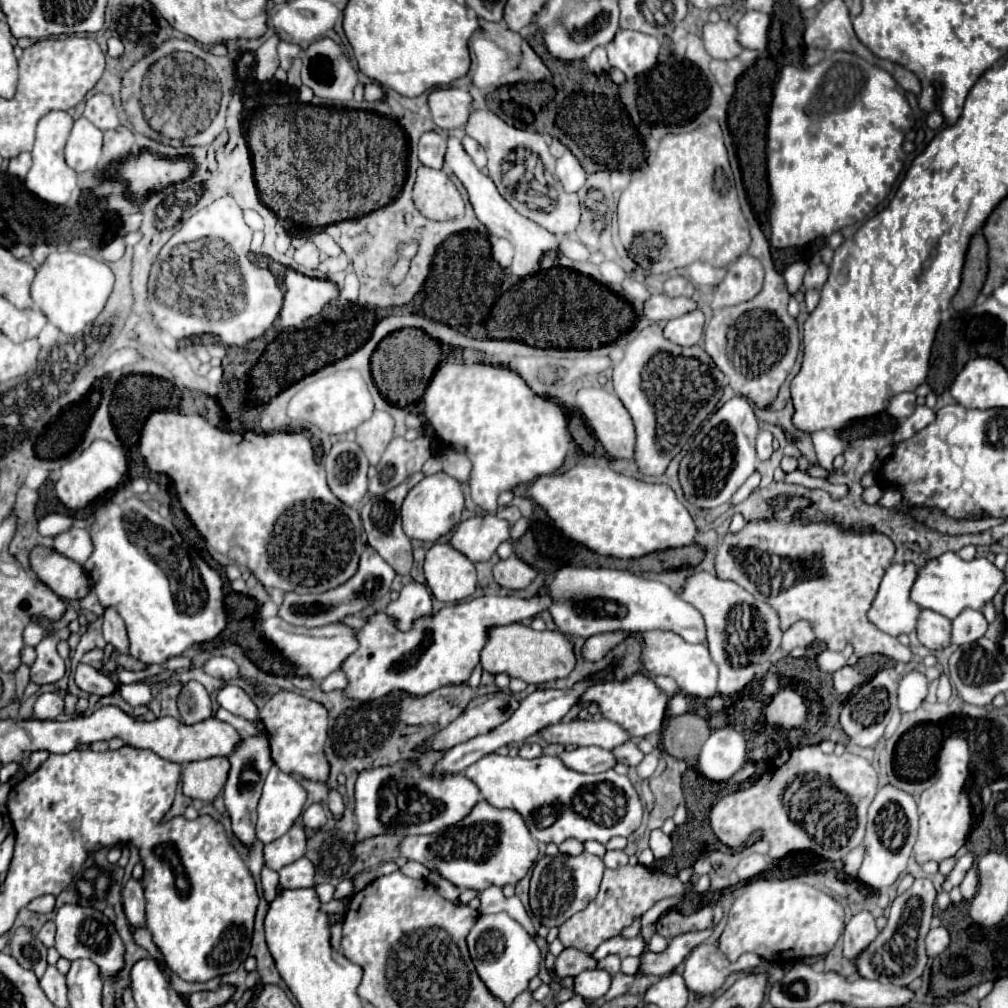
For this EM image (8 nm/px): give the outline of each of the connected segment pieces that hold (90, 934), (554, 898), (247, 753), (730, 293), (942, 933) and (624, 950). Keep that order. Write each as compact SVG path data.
M65 904L57 910L55 924L57 924L55 948L59 950L59 954L63 958L67 958L67 960L89 958L99 966L103 978L115 978L115 974L123 966L125 948L121 944L121 938L119 938L115 926L109 922L109 918L103 912L99 912L95 908L85 908L79 904Z
M583 852L579 856L567 856L567 854L557 854L557 856L543 856L531 876L531 892L529 892L529 904L533 916L547 928L561 926L565 920L569 920L575 912L581 912L587 908L591 900L595 900L601 878L603 878L603 860L599 856L593 856L589 852Z
M267 734L243 738L243 742L241 742L241 744L235 748L235 752L229 756L229 762L231 762L231 770L229 770L229 778L227 778L227 782L225 782L225 788L223 788L225 808L227 808L229 818L231 818L231 832L233 832L233 836L235 836L235 842L237 842L245 852L251 852L253 844L257 842L257 836L255 836L257 804L259 804L259 796L261 796L261 790L263 790L267 772L269 772L269 768L271 768L271 764L273 764Z
M743 254L739 256L737 262L731 264L727 276L717 286L713 300L711 300L711 308L719 310L719 308L743 304L751 300L753 296L757 296L761 288L763 288L761 262L749 254Z
M939 926L939 928L931 928L929 934L927 934L927 954L929 958L935 958L939 956L949 944L949 932L947 928Z
M615 936L607 942L603 942L595 952L593 952L593 958L601 960L609 954L619 954L621 958L625 956L641 956L643 952L643 938L641 936L635 936L635 938L623 938L623 936Z

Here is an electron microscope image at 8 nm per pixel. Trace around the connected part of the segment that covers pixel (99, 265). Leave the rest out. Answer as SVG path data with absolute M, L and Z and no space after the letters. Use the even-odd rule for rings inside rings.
M71 250L53 252L39 266L37 276L31 284L31 298L39 310L65 334L77 334L87 324L91 324L99 312L105 308L105 302L113 290L113 272L111 268L87 254L77 254Z

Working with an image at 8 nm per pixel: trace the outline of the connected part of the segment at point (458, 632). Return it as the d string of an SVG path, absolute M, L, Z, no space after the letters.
M535 594L529 598L519 596L481 596L467 602L441 608L435 616L427 616L415 622L409 632L399 632L387 614L375 614L363 628L357 630L359 650L343 662L343 670L349 676L347 696L357 700L373 700L389 694L391 690L407 690L415 696L425 696L445 684L467 682L483 644L487 644L487 632L497 626L523 622L545 612L551 606L551 594Z

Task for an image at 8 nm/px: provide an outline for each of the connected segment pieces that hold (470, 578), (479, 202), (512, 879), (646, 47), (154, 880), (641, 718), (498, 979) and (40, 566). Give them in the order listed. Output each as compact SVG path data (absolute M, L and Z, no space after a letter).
M449 542L433 544L425 554L425 578L433 596L453 604L475 592L475 566Z
M451 136L447 140L445 168L449 168L463 182L463 186L467 188L467 194L469 194L469 200L473 204L473 210L475 210L477 218L487 226L487 238L491 248L493 248L493 240L509 240L513 244L515 258L513 258L513 264L511 264L511 272L515 276L523 278L523 276L533 274L537 270L537 264L539 264L541 256L547 254L547 252L555 252L559 248L559 238L555 234L551 234L549 230L545 230L537 222L521 216L507 200L503 200L503 196L499 196L493 180L473 164L469 154L463 150L459 138Z
M481 800L459 824L445 828L443 832L437 832L431 836L407 836L401 844L401 854L407 860L415 860L429 870L439 872L445 880L449 880L457 888L471 888L471 890L483 892L489 886L503 888L507 884L517 884L529 872L529 868L535 864L539 848L537 848L537 840L531 836L527 824L525 824L523 816L519 816L519 812L501 810L501 808L487 804L487 800Z
M619 30L615 38L607 44L609 64L619 68L627 78L649 70L657 62L659 40L649 34L635 30Z
M179 816L159 824L151 834L147 834L139 846L139 854L145 866L141 884L147 898L147 930L153 934L153 942L159 946L171 972L183 980L205 982L237 970L249 956L259 896L243 856L225 836L223 826L211 816L199 816L195 820Z
M635 672L623 680L613 680L613 682L605 682L599 686L593 686L591 690L584 692L576 705L586 702L597 702L601 706L603 718L617 722L619 726L623 726L625 730L631 732L631 736L635 738L643 738L647 734L659 732L663 728L663 720L665 720L665 708L669 702L669 694L663 692L655 680L643 672Z
M507 912L481 914L467 934L467 946L479 978L483 980L487 990L503 1004L511 1004L515 996L527 990L529 980L539 974L539 966L543 960L535 940Z
M37 546L31 550L31 570L57 596L65 600L81 600L89 594L91 584L85 570L71 558L65 558L53 548Z

